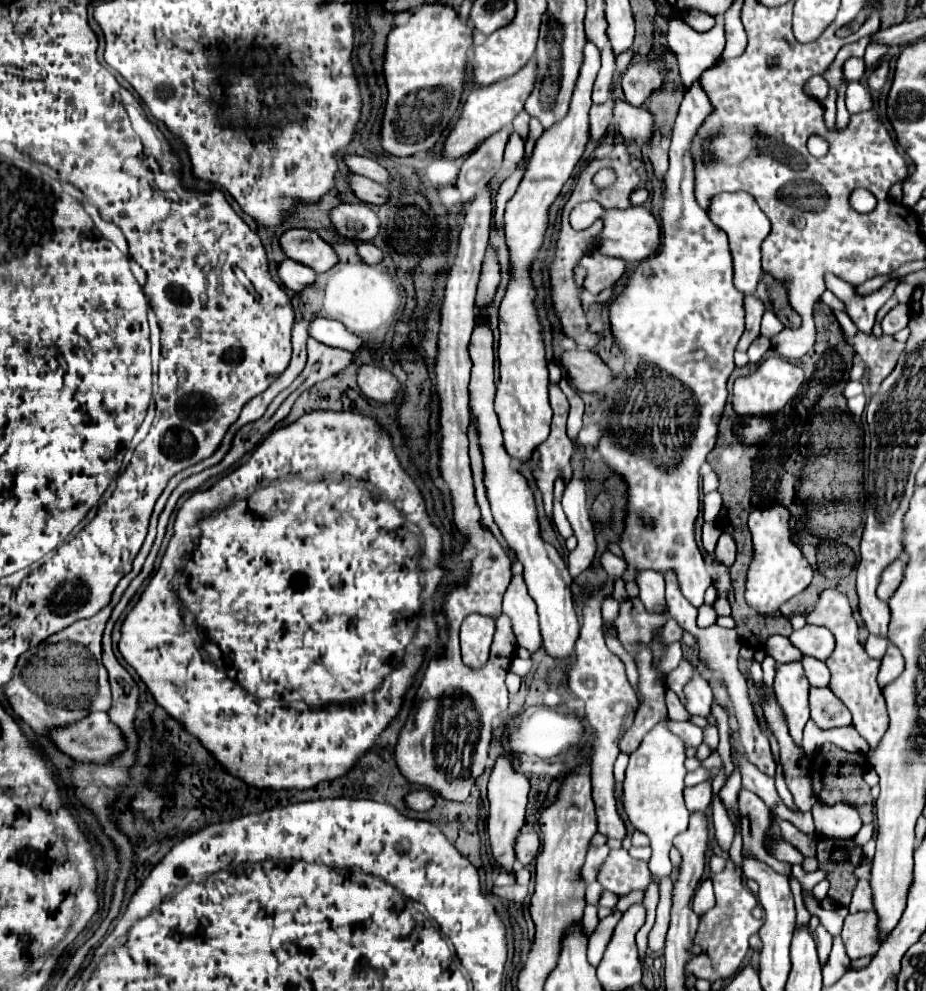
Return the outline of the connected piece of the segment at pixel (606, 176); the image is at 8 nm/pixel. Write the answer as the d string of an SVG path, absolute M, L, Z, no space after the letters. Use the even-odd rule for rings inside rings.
M603 168L597 172L593 182L597 187L608 187L615 181L615 173L612 169Z

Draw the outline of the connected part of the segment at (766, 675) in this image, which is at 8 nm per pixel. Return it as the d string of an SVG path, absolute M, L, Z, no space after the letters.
M765 655L765 659L763 659L763 679L767 681L767 685L771 687L773 685L773 677L775 677L775 667L777 667L777 663L775 663L775 659L771 657L771 655Z

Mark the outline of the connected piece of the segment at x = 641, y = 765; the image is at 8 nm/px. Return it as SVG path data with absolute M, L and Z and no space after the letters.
M665 723L655 725L639 749L629 757L625 781L623 781L623 807L635 825L635 829L645 833L651 839L652 856L648 862L650 871L656 878L648 886L642 904L646 909L646 920L636 934L639 962L642 970L645 968L645 955L647 952L647 935L655 921L656 907L659 901L659 883L662 877L670 876L672 864L669 858L673 847L673 837L683 833L689 827L689 811L683 803L683 779L685 779L685 747L669 733Z

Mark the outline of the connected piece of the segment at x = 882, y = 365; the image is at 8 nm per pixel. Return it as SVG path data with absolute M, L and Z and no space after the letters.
M857 333L853 339L847 341L855 347L857 355L867 365L867 381L871 385L881 383L891 373L899 353L903 351L903 343L897 343L893 337L887 335L877 339L873 335Z

